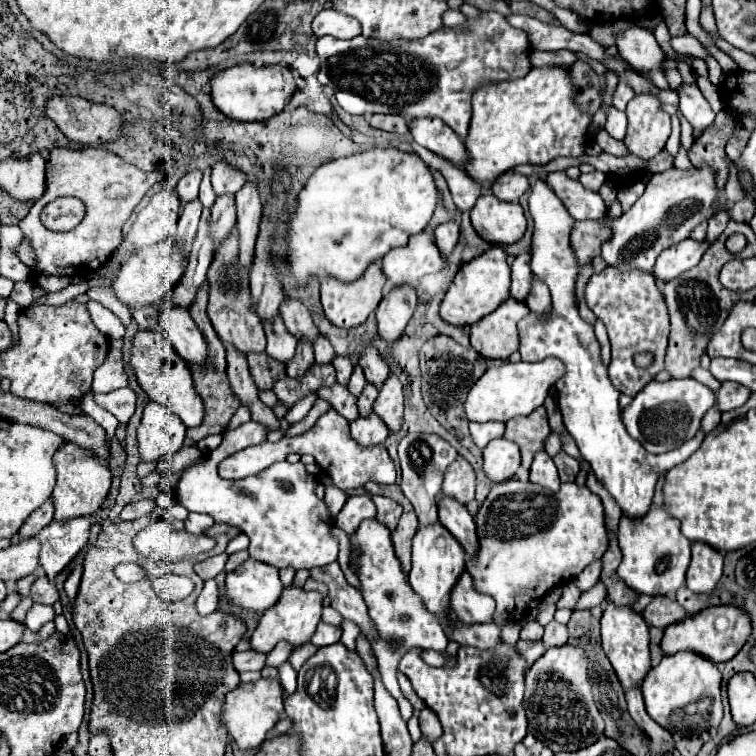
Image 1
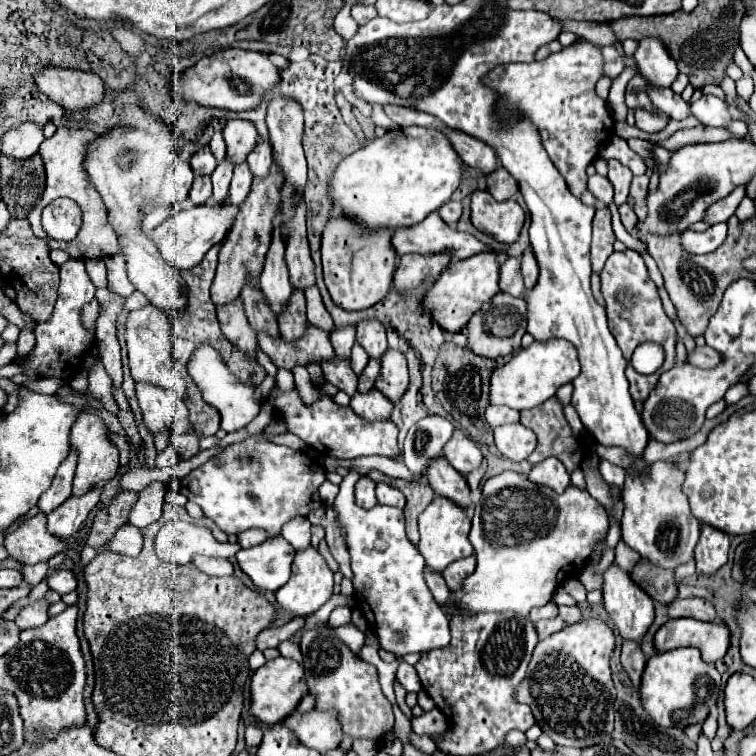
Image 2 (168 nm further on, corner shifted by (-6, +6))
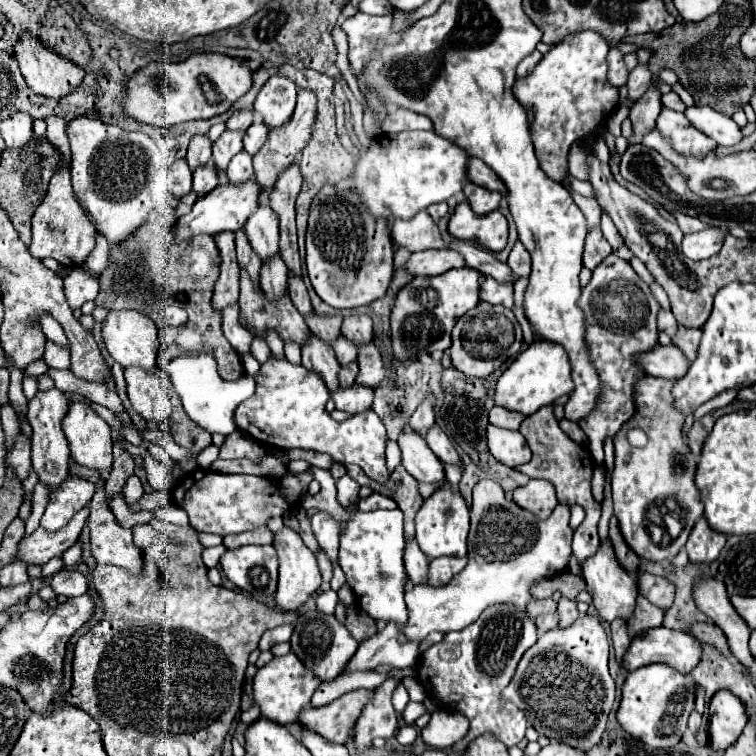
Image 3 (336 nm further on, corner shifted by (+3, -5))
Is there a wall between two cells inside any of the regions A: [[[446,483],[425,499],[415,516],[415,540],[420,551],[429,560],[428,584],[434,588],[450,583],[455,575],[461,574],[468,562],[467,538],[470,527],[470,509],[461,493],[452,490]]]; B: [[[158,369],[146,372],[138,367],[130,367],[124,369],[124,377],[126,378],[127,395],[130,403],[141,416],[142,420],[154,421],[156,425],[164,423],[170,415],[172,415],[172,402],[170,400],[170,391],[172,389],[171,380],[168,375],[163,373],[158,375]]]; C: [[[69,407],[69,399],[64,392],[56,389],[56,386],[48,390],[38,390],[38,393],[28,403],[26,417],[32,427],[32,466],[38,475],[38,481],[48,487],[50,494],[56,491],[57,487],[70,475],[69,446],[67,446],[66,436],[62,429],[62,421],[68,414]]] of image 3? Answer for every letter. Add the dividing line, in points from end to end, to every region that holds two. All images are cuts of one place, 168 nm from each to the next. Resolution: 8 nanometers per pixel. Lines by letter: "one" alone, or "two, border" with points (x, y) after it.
A: two, border (466, 556), (442, 555), (429, 560)
B: one
C: one

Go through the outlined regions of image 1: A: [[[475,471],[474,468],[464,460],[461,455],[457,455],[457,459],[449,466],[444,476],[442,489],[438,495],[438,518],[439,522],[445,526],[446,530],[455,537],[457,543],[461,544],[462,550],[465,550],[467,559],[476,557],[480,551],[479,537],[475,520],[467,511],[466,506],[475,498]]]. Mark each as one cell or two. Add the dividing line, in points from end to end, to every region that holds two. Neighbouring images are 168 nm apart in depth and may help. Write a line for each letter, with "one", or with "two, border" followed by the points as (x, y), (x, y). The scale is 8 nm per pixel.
A: two, border (440, 495), (456, 500), (465, 507)

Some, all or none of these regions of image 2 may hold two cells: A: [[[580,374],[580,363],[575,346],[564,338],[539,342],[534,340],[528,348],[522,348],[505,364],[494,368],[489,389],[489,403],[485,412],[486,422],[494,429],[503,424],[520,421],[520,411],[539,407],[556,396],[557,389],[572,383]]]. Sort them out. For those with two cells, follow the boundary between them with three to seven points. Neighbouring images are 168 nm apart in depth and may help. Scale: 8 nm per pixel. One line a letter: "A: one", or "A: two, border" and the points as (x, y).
A: two, border (490, 405), (506, 405), (519, 411)

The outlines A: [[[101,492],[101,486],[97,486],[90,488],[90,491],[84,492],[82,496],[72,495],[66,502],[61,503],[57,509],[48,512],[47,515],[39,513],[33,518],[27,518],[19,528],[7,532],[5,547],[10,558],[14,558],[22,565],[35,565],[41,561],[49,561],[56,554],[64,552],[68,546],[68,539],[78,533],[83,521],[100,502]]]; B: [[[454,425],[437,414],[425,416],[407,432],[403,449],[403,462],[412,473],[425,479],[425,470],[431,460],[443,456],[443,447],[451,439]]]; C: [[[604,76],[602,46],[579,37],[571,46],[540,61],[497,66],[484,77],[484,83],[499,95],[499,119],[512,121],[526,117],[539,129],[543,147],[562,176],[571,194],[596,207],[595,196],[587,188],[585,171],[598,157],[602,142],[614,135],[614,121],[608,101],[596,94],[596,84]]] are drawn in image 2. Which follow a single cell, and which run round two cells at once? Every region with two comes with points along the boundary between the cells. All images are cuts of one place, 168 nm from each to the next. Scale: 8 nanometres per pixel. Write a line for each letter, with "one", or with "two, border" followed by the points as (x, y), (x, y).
A: two, border (46, 515), (47, 528), (55, 535), (67, 541)
B: one
C: one

